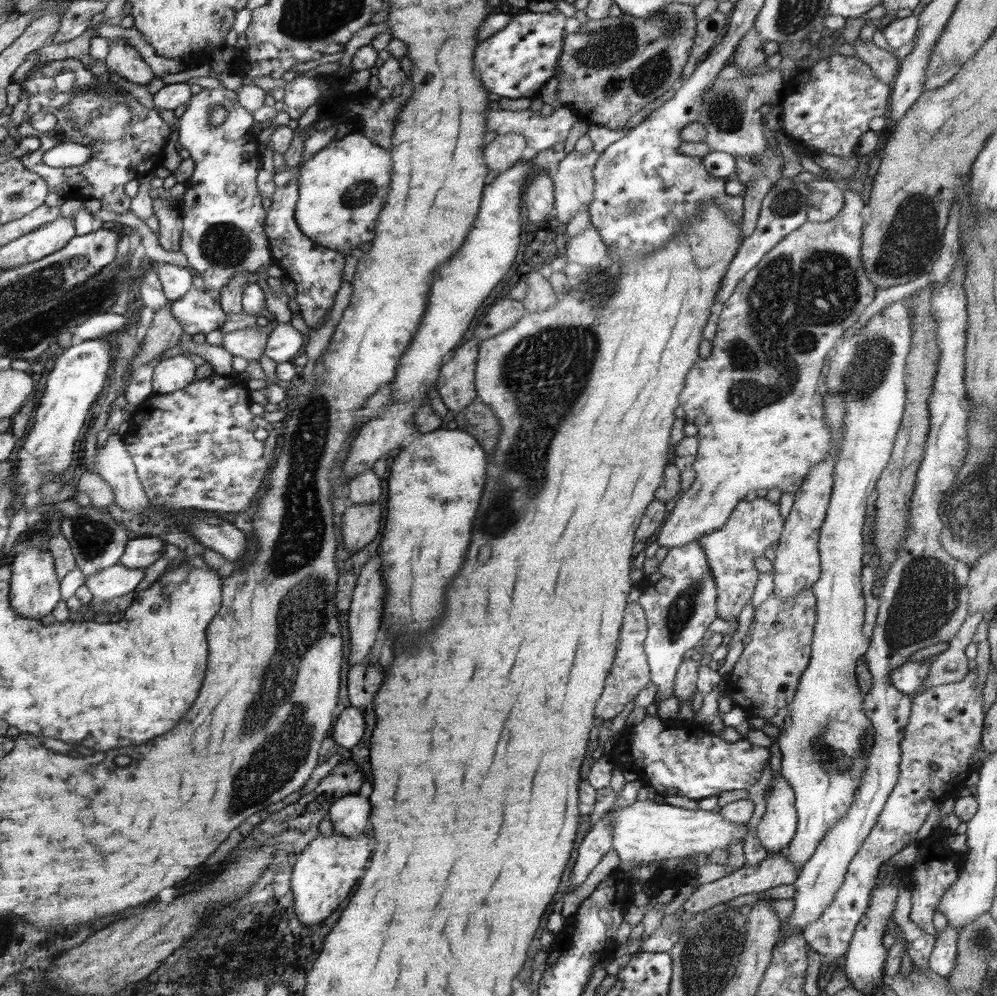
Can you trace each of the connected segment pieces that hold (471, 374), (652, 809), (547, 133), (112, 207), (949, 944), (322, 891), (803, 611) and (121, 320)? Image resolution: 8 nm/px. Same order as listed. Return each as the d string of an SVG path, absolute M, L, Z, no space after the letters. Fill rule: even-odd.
M474 338L468 340L442 365L438 392L449 412L457 414L477 400L476 367L480 344Z
M660 799L637 801L626 807L612 808L610 812L612 844L624 866L637 863L665 862L668 859L710 855L714 850L726 849L733 843L743 843L748 835L746 825L728 822L719 812L684 810L670 806Z
M568 106L556 109L548 118L542 118L541 114L532 112L529 108L521 111L490 109L487 113L487 131L496 134L523 134L529 153L538 153L540 150L548 152L554 144L565 142L574 124L581 122Z
M40 60L40 64L47 63L41 70L36 71L34 75L30 71L25 78L24 86L28 92L28 100L30 102L27 115L24 122L17 127L22 138L27 136L36 136L40 140L40 147L28 154L20 157L22 164L27 169L33 170L45 180L49 185L49 192L56 192L64 198L64 200L75 198L76 200L85 201L89 198L97 198L101 202L101 208L118 214L125 213L131 207L131 198L126 195L124 186L130 180L142 178L149 173L154 172L158 167L163 166L163 152L168 142L171 128L166 124L159 114L154 110L149 110L141 105L131 94L124 97L118 93L118 89L108 88L98 81L98 85L86 86L81 88L74 84L74 74L64 72L59 66L51 68L47 61ZM46 111L56 118L56 127L54 131L38 132L30 125L30 116L34 116L37 112ZM75 142L89 146L92 150L92 156L88 162L82 166L74 166L72 168L52 168L43 162L43 154L50 148L58 146L58 143Z
M944 928L935 937L935 945L927 966L932 972L946 977L952 972L956 962L959 932L954 928Z
M334 832L330 836L318 834L318 837L304 848L292 869L291 876L294 912L302 924L308 926L308 924L324 922L324 918L328 918L340 906L340 902L348 898L352 888L358 884L358 880L366 872L366 870L358 870L358 868L354 870L354 866L348 864L350 854L358 852L354 856L366 856L370 860L372 854L368 850L372 852L372 838L368 838L366 834L362 834L358 838L348 838Z
M805 588L800 595L782 601L774 592L754 612L752 634L750 643L744 646L743 652L734 664L730 674L722 678L722 690L734 702L734 706L742 708L745 712L752 712L751 721L754 724L767 721L784 708L794 698L798 689L802 673L808 668L811 655L811 642L816 622L817 600L811 588Z
M101 313L92 316L85 323L74 327L72 333L72 345L82 344L86 340L100 339L104 334L114 334L128 327L128 318L122 314Z

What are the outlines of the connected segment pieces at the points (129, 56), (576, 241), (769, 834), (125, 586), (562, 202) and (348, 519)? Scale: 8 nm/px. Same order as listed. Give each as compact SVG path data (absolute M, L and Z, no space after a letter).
M123 39L111 40L109 53L105 58L107 70L116 72L128 82L134 84L149 84L155 77L153 69L142 60L138 49L128 45Z
M592 225L569 239L565 254L567 262L576 262L592 271L610 262L605 244L600 240L597 228Z
M780 774L772 781L772 789L766 798L766 813L756 826L756 832L767 852L780 852L793 840L796 830L794 791Z
M118 563L86 578L85 585L89 588L94 603L100 603L105 599L136 592L136 586L144 575L145 569L126 568Z
M576 150L559 162L558 172L551 178L554 185L553 205L562 224L568 224L574 215L593 199L593 170L601 154L597 150L583 154Z
M379 503L348 504L342 514L342 544L348 552L358 552L378 536L382 526L382 507Z

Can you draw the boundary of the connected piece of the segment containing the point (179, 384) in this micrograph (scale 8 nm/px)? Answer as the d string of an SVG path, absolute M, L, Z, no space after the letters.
M187 356L166 358L154 368L152 394L170 394L187 388L195 378L197 365Z

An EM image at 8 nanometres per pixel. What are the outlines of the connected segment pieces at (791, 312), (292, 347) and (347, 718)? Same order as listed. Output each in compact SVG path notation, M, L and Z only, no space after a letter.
M848 189L843 191L845 198L844 206L837 216L826 222L819 224L818 222L806 221L798 230L790 232L785 236L761 261L754 267L734 289L730 298L722 304L722 314L718 319L718 330L716 336L712 340L712 354L708 358L702 358L700 362L694 364L686 376L685 387L680 394L678 400L679 405L684 409L685 423L692 423L698 429L697 448L698 454L694 460L693 469L696 472L695 480L688 490L684 491L680 498L675 502L675 506L668 518L665 518L663 525L657 530L657 541L659 546L668 548L680 547L700 539L702 535L708 534L720 528L748 492L752 490L770 490L771 488L780 488L781 492L795 493L802 484L805 476L810 469L820 462L824 462L830 456L832 450L833 438L831 437L831 428L826 424L823 418L823 392L817 390L818 380L820 379L820 371L825 366L824 361L829 353L838 345L838 341L843 337L844 332L850 329L860 316L864 313L864 309L874 300L874 294L878 287L870 280L861 259L861 242L863 227L865 226L864 218L866 214L866 206L860 198L860 194L852 193Z
M277 323L268 335L264 356L276 364L289 362L305 346L303 335L292 324Z
M350 705L339 714L337 723L333 726L331 737L338 746L354 748L360 746L361 738L366 730L369 729L364 715L359 708Z

